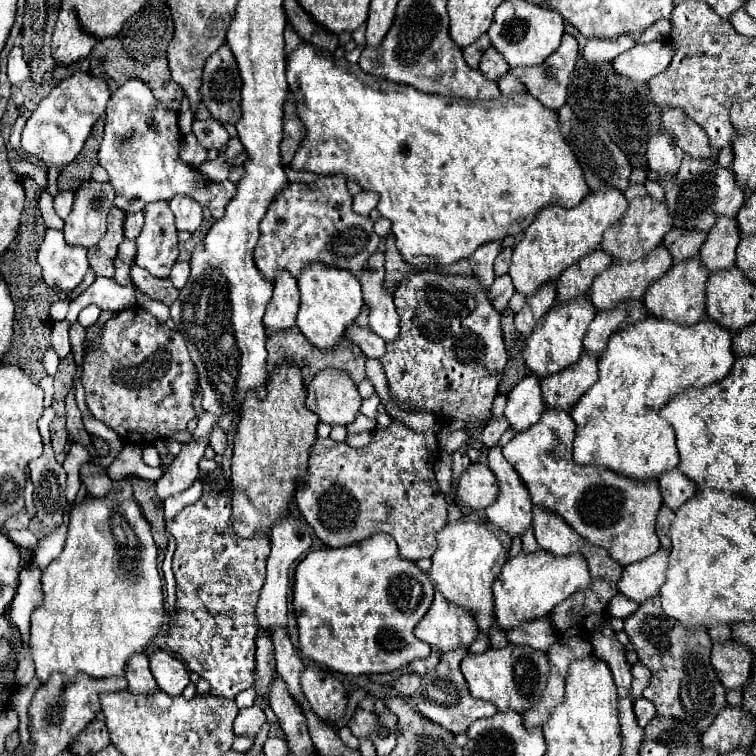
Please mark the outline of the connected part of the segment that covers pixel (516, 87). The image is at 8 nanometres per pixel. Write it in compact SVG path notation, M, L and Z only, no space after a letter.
M511 72L504 74L497 82L498 88L502 94L509 94L510 92L526 92L525 86L516 78Z

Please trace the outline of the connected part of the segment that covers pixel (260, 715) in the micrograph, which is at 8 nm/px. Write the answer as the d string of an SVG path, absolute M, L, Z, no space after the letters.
M250 706L238 712L236 720L234 720L234 734L246 734L246 736L256 736L262 728L262 724L266 722L264 712L258 706Z

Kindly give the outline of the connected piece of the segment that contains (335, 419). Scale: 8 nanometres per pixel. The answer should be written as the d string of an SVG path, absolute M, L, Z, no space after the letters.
M326 368L306 386L306 406L328 424L350 424L362 406L362 396L346 372Z

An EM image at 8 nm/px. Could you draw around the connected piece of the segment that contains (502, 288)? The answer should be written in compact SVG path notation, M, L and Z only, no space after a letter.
M508 274L496 276L494 284L492 284L490 290L488 290L490 302L492 302L492 306L494 306L498 312L502 312L502 310L508 306L508 300L512 298L512 294L514 294L514 284L512 284L512 280L510 280Z

